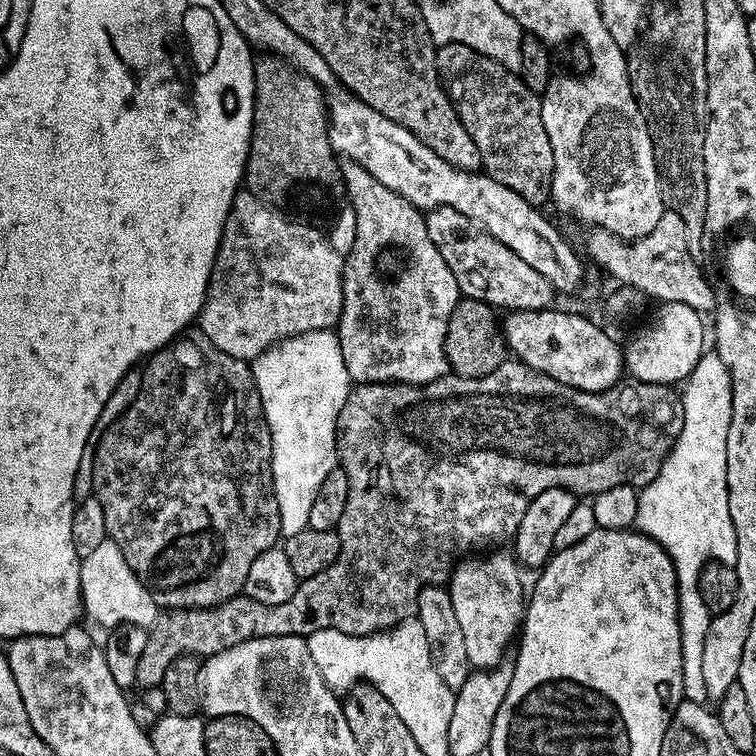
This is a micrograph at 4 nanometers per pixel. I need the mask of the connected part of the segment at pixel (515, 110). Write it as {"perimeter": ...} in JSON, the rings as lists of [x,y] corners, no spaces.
{"perimeter":[[[464,44],[439,45],[436,71],[462,126],[478,146],[483,171],[526,202],[547,205],[552,199],[554,150],[550,150],[550,138],[542,126],[540,96],[530,91],[517,73]]]}

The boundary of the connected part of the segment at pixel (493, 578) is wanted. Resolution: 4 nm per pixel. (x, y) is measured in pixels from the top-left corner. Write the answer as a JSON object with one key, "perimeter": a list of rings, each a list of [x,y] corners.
{"perimeter":[[[496,550],[493,556],[480,554],[477,560],[464,558],[453,567],[447,585],[454,602],[454,614],[466,645],[466,658],[473,669],[492,668],[505,659],[508,647],[513,647],[524,619],[526,584],[520,581],[521,565],[515,555]]]}

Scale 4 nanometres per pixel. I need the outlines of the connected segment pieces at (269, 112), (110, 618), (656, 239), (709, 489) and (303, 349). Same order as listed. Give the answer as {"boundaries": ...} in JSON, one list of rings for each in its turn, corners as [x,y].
{"boundaries":[[[[264,54],[261,55],[260,61],[255,61],[256,69],[256,89],[254,90],[254,122],[252,123],[252,141],[250,142],[250,150],[248,151],[248,161],[244,167],[243,183],[246,185],[247,191],[252,192],[258,199],[267,204],[271,204],[273,208],[280,209],[281,212],[289,217],[295,218],[305,224],[313,226],[324,226],[331,221],[332,217],[340,211],[346,200],[344,191],[344,173],[342,164],[332,151],[332,139],[328,137],[328,105],[326,103],[325,89],[320,87],[315,80],[307,76],[304,72],[293,66],[287,59],[278,55]]],[[[109,539],[97,546],[80,561],[80,599],[82,612],[104,630],[117,628],[119,624],[133,624],[149,629],[156,622],[158,605],[148,587],[130,570],[130,562],[122,558],[122,550]]],[[[665,210],[662,218],[658,218],[658,226],[654,226],[650,234],[627,241],[626,248],[629,254],[636,256],[636,264],[630,265],[629,268],[616,268],[617,237],[603,230],[596,230],[593,233],[588,240],[588,252],[598,267],[605,268],[608,272],[613,271],[612,276],[616,279],[617,285],[627,285],[631,282],[632,288],[642,292],[645,297],[653,296],[656,302],[666,304],[682,302],[682,306],[690,306],[701,314],[711,313],[715,309],[716,296],[712,293],[709,277],[702,271],[693,249],[688,247],[682,218],[678,218],[678,214]]],[[[714,350],[705,351],[701,356],[698,366],[694,366],[692,375],[689,379],[683,381],[682,395],[682,410],[684,411],[684,421],[682,422],[682,430],[678,434],[678,438],[674,442],[674,446],[668,449],[668,456],[662,462],[662,470],[658,470],[658,474],[654,478],[654,482],[650,482],[646,487],[639,489],[640,501],[638,502],[638,514],[636,515],[635,527],[643,532],[645,536],[651,540],[656,540],[664,547],[666,554],[674,559],[674,540],[676,538],[692,538],[692,530],[708,530],[708,532],[696,532],[696,536],[710,536],[710,538],[730,538],[736,536],[734,534],[734,522],[730,522],[730,510],[728,509],[728,487],[726,486],[726,434],[730,430],[730,414],[732,413],[732,383],[728,374],[728,368],[722,362],[722,358]]],[[[323,328],[317,332],[307,332],[272,344],[262,355],[257,356],[250,364],[258,394],[262,398],[264,417],[268,423],[269,434],[280,432],[280,440],[296,442],[304,454],[304,484],[312,490],[318,488],[326,479],[326,474],[337,467],[336,423],[338,414],[346,402],[350,391],[350,381],[346,362],[342,358],[342,346],[335,331]]]]}

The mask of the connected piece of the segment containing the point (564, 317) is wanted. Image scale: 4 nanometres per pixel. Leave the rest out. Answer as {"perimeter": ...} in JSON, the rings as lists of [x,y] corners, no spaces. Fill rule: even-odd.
{"perimeter":[[[551,307],[538,312],[509,311],[502,320],[507,351],[521,364],[583,392],[605,392],[621,383],[626,372],[624,352],[615,338],[576,312],[552,311]]]}

